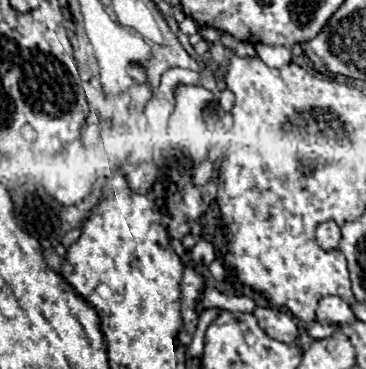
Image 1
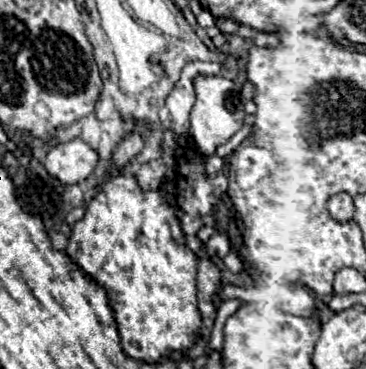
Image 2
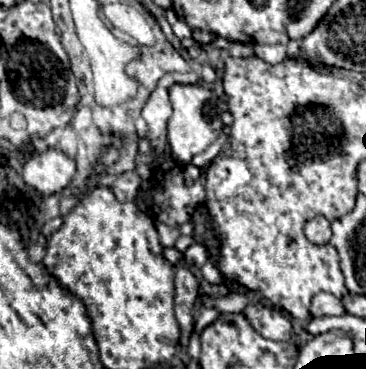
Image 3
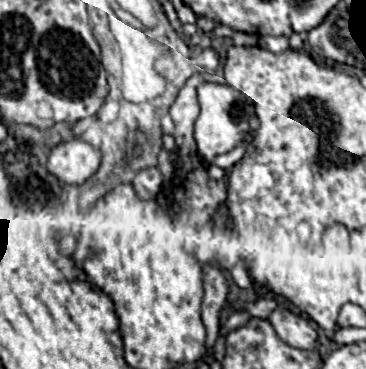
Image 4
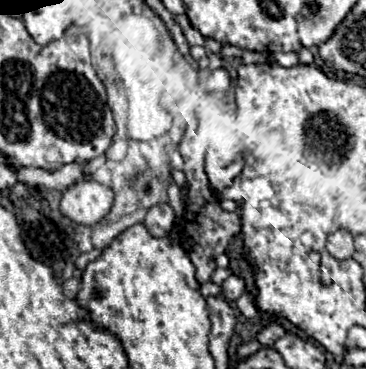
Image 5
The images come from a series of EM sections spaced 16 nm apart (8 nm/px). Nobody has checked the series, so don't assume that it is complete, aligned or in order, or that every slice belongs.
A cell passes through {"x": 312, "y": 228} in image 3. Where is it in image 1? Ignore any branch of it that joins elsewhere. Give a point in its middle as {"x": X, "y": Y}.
{"x": 329, "y": 236}

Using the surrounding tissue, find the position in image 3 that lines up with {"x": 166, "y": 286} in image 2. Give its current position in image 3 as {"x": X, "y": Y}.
{"x": 143, "y": 297}

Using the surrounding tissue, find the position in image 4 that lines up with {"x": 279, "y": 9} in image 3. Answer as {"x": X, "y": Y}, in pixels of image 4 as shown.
{"x": 285, "y": 1}

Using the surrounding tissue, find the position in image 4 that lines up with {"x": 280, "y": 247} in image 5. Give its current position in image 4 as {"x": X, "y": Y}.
{"x": 265, "y": 218}

